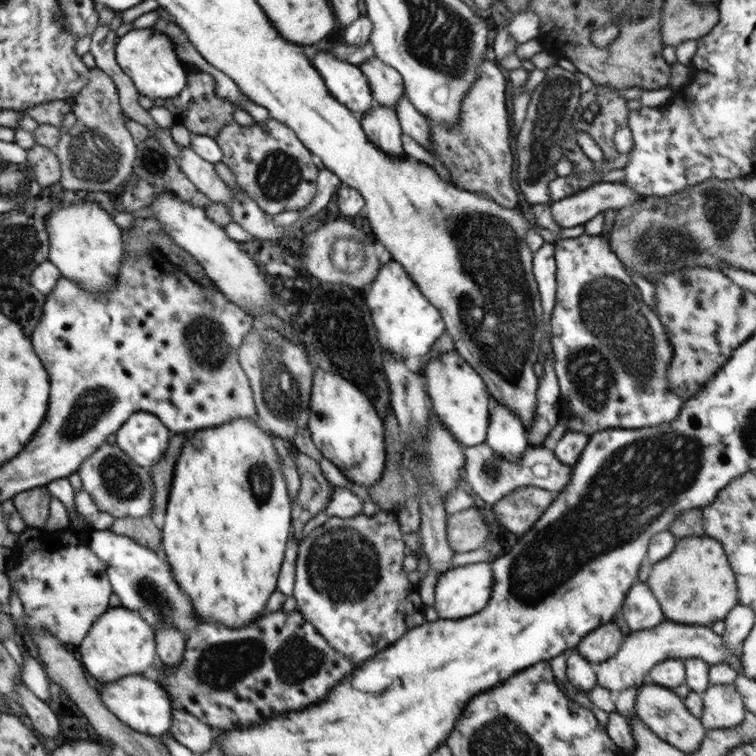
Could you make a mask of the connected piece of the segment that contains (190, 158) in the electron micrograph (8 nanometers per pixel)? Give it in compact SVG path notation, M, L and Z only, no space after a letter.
M180 146L179 167L190 179L190 182L210 197L212 203L221 202L226 205L231 201L232 189L219 177L215 164L204 160L190 147Z

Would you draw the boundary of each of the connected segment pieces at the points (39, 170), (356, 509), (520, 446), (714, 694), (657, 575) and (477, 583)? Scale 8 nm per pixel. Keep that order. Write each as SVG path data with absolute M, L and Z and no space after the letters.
M35 144L27 150L27 162L32 167L40 187L52 186L60 180L60 161L55 149Z
M335 486L335 493L331 496L327 507L305 524L301 535L303 539L308 537L317 526L324 524L330 517L352 518L358 516L362 514L362 507L363 503L358 495L345 487Z
M492 397L490 404L490 420L488 425L487 436L485 444L490 446L496 454L499 454L506 460L520 460L523 452L530 448L528 444L527 431L521 423L519 416L512 408L508 408L501 401L495 400Z
M711 684L702 696L704 710L699 719L707 730L732 728L744 722L747 708L734 684Z
M706 534L679 539L674 552L671 552L664 560L652 564L650 576L645 584L650 587L661 604L664 616L680 624L710 627L718 620L724 621L725 616L739 602L739 587L730 566L727 552L723 549L723 544L719 540Z
M489 562L467 564L450 568L439 576L435 586L435 603L440 619L458 620L480 612L490 600L493 589L494 576Z

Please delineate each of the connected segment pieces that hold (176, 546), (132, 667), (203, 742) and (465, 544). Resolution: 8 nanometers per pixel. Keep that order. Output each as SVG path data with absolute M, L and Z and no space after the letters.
M237 418L226 424L219 424L218 426L206 429L186 431L184 440L186 442L184 442L178 462L174 467L167 513L165 514L165 521L161 529L161 550L165 555L166 562L172 569L174 579L176 579L178 586L191 598L195 614L201 618L202 622L218 622L219 624L225 624L228 628L242 628L263 615L270 595L276 590L276 581L280 574L282 560L284 560L284 552L286 552L286 542L290 538L290 528L292 528L291 498L288 496L284 475L280 471L280 462L286 462L284 462L274 448L272 433L262 429L258 422L248 420L247 418Z
M108 607L89 628L88 634L78 645L81 663L94 683L114 682L123 676L148 674L152 671L155 649L155 630L139 615L138 611Z
M178 707L172 709L168 734L193 753L208 752L214 742L213 727Z
M473 506L448 515L447 539L455 553L481 549L488 535L489 528L480 509Z

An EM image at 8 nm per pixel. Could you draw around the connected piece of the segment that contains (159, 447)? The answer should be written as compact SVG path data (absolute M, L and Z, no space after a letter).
M135 412L116 432L118 445L141 467L150 469L166 452L170 441L169 429L151 412Z

